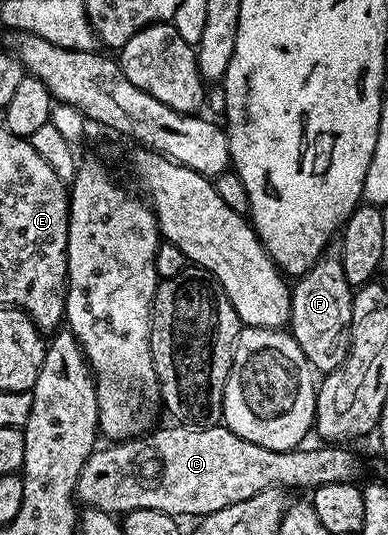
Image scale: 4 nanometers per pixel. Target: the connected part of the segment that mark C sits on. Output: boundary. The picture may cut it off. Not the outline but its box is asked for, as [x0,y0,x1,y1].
[75,423,359,519]

